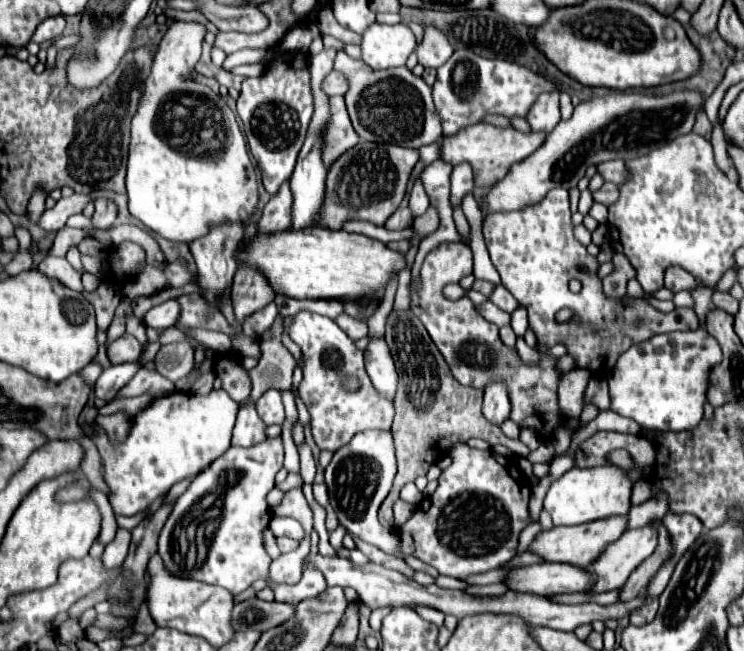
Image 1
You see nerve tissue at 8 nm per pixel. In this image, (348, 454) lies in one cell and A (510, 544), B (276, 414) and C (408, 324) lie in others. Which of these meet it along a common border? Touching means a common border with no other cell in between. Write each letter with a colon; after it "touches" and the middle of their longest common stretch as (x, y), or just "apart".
A: touches (412, 556)
B: apart
C: touches (391, 485)

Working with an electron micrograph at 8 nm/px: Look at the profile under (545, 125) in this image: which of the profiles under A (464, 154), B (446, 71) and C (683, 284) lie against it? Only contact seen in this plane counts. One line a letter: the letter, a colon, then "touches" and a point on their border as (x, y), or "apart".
A: touches (539, 131)
B: touches (538, 98)
C: apart

